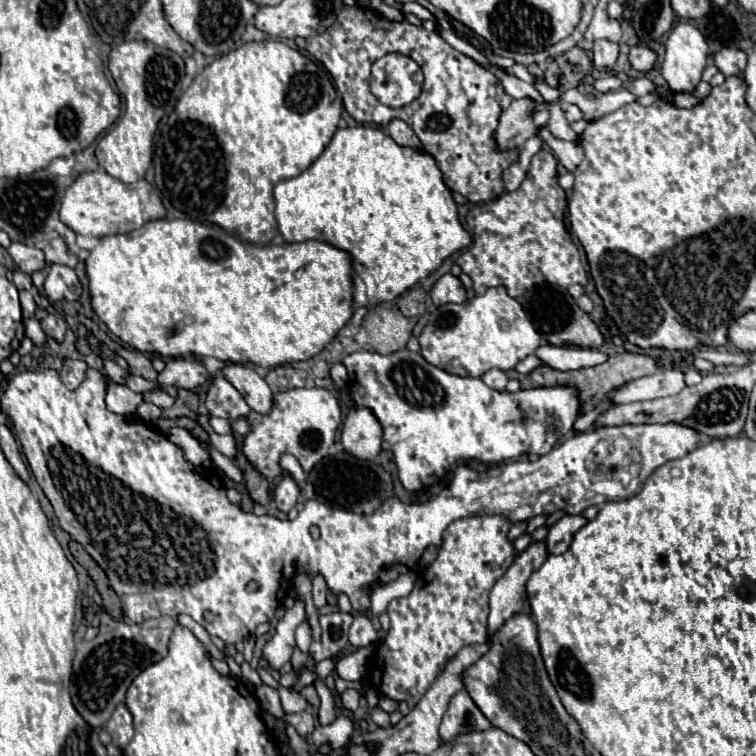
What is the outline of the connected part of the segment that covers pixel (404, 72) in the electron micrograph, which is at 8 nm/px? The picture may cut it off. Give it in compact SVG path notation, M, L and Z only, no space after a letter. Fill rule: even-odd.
M386 54L372 66L372 94L390 108L402 108L422 92L424 74L418 62L404 54Z

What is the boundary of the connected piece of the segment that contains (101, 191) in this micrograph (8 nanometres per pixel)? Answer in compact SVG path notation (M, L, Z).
M102 168L80 174L74 180L74 184L66 190L62 198L62 208L60 208L60 220L76 234L82 234L88 238L102 238L118 232L130 232L134 228L140 228L148 220L164 218L164 214L166 210L159 192L146 180L136 184L124 184L120 180L114 180Z

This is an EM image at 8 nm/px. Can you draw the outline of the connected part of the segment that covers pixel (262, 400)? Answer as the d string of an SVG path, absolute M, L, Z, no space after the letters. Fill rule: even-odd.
M228 364L222 368L222 374L226 380L244 396L248 406L258 414L270 414L274 406L274 394L268 388L266 380L260 378L254 370L240 366L240 364Z

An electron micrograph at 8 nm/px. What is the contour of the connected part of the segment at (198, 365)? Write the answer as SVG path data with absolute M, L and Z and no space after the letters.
M168 360L166 368L158 374L156 384L158 386L176 386L184 390L192 390L194 386L204 386L210 382L210 372L204 368L202 362L196 360Z

